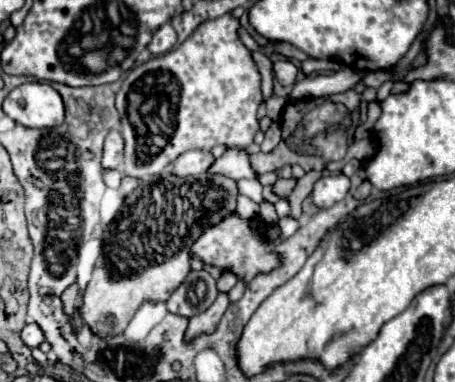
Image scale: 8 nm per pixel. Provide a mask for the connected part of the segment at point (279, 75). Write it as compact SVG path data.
M278 59L274 63L274 75L276 81L282 85L294 85L296 77L298 77L298 67L292 65L288 59Z

